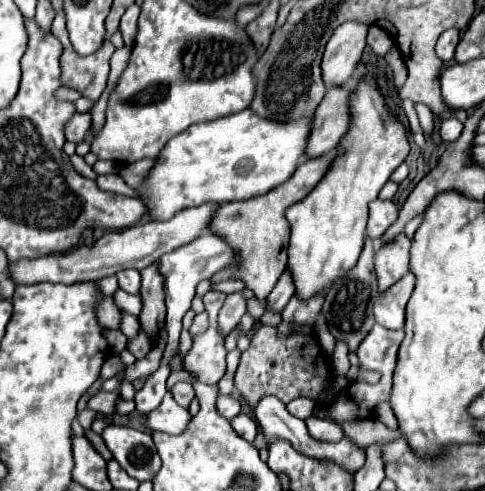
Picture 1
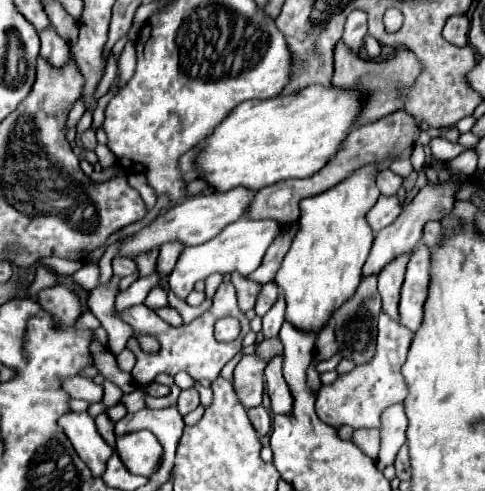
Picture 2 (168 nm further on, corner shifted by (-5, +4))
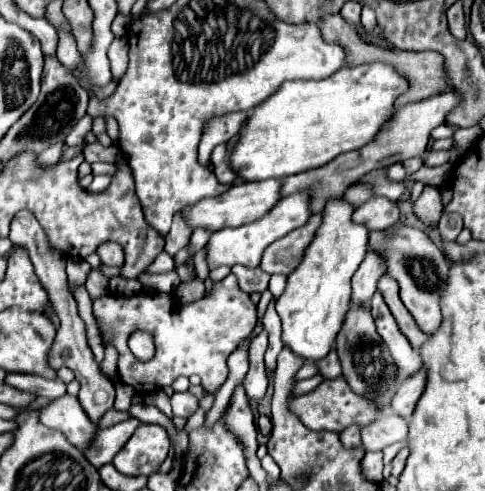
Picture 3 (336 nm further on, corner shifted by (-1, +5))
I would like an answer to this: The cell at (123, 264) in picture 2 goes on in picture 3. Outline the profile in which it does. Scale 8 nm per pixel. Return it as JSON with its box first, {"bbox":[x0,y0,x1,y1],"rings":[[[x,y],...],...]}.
{"bbox":[96,241,124,267],"rings":[[[106,241],[104,245],[100,245],[96,249],[96,253],[100,255],[100,259],[102,259],[104,265],[110,265],[112,267],[112,265],[122,265],[124,263],[124,251],[114,241]]]}

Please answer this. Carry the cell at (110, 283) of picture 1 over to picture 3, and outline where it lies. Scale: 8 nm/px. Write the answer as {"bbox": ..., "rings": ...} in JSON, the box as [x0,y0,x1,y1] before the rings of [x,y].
{"bbox":[146,251,175,274],"rings":[[[162,251],[154,262],[146,269],[146,272],[152,274],[165,273],[175,270],[174,257],[167,252]]]}

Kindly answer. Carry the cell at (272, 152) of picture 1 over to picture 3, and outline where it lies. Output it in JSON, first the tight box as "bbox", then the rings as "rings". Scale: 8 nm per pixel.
{"bbox":[228,63,408,181],"rings":[[[386,63],[342,67],[318,81],[288,81],[278,93],[250,111],[240,141],[228,157],[230,165],[244,181],[284,179],[322,167],[340,153],[374,141],[384,123],[392,119],[396,99],[408,89],[408,79]]]}

